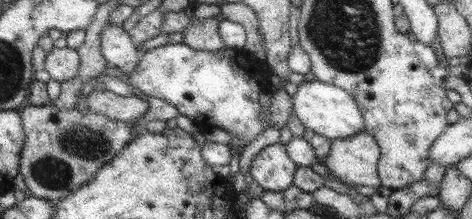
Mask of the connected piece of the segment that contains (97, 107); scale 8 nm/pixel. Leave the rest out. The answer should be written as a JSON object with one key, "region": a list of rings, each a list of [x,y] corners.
{"region":[[[104,88],[99,93],[92,91],[86,102],[90,111],[122,122],[134,122],[148,112],[146,99],[136,96],[120,97]]]}

